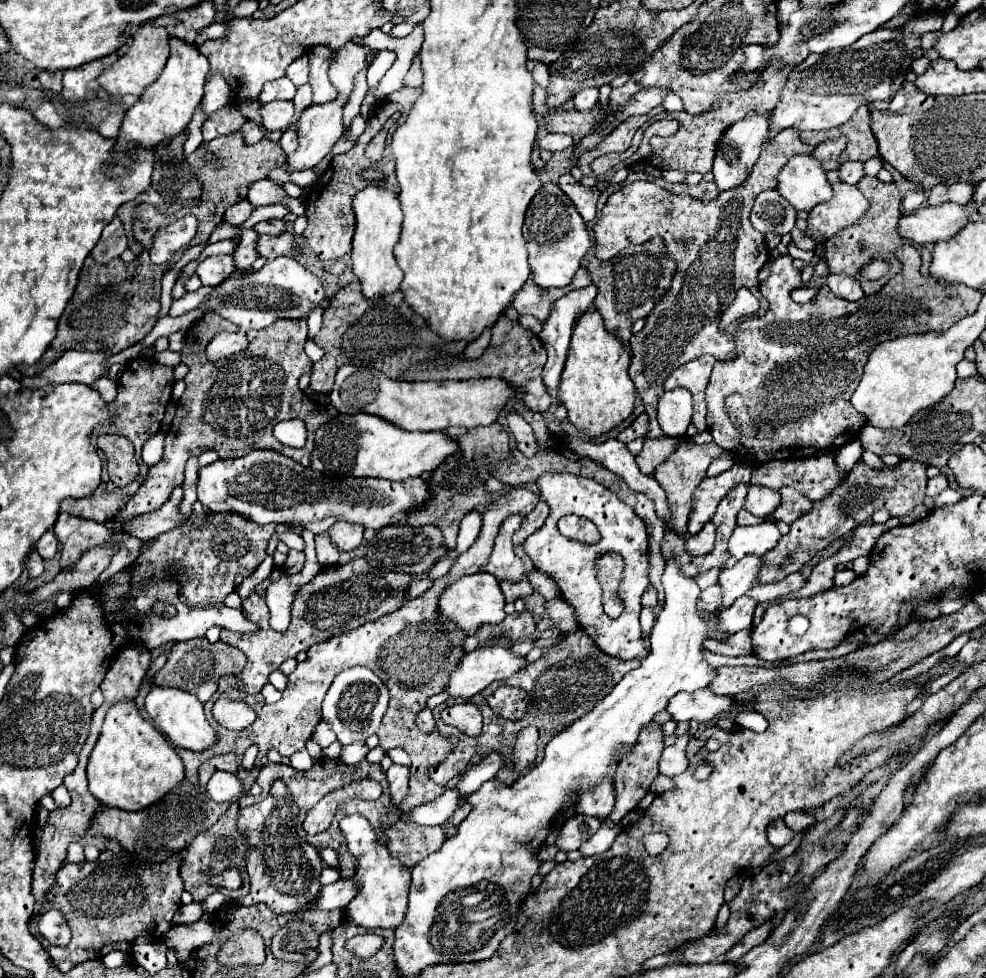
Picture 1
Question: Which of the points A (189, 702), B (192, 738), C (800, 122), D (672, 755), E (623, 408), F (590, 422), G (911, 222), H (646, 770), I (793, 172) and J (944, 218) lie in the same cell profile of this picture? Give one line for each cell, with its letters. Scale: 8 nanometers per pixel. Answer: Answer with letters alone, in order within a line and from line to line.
A B
C
D
E F
G J
H
I

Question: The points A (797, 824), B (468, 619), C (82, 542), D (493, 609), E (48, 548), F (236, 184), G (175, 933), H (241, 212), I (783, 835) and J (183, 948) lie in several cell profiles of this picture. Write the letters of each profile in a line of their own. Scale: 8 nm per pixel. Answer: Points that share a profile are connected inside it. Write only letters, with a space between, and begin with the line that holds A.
A
B D
C
E
F
G J
H
I

